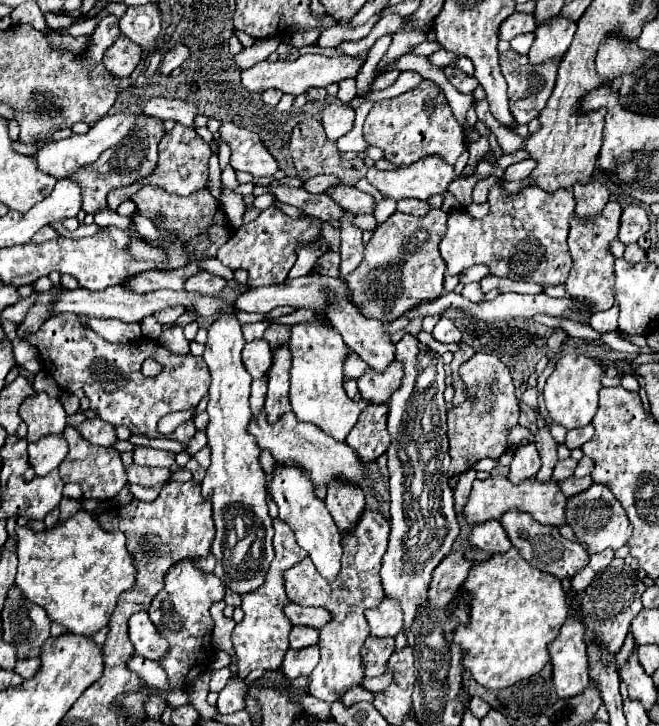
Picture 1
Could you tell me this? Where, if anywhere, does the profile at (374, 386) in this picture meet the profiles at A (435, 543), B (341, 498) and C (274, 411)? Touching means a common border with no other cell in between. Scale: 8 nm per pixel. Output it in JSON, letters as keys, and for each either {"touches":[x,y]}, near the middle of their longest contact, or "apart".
{"A":{"touches":[401,379]},"B":"apart","C":"apart"}

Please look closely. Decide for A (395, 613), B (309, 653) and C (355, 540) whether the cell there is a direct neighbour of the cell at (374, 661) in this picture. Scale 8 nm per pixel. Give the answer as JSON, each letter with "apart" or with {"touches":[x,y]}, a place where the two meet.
{"A":{"touches":[381,637]},"B":"apart","C":{"touches":[361,656]}}

